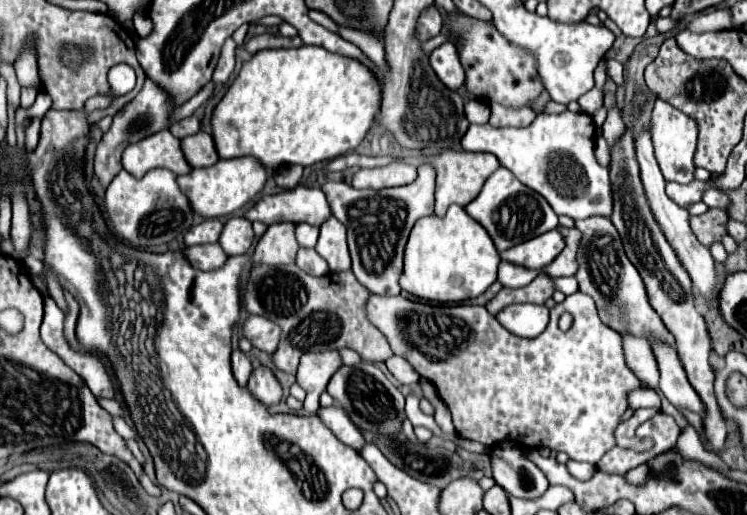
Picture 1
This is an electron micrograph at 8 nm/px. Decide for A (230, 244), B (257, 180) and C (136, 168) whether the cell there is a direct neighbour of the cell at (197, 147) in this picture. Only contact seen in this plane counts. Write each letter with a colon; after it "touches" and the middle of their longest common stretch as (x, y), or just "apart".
A: apart
B: touches (206, 166)
C: touches (184, 154)

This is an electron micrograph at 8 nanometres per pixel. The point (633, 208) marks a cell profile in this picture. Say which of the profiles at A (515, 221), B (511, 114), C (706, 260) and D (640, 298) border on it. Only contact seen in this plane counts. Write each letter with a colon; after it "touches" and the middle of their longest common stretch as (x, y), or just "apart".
A: apart
B: apart
C: touches (656, 219)
D: touches (642, 282)

